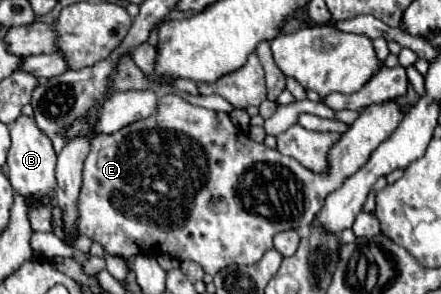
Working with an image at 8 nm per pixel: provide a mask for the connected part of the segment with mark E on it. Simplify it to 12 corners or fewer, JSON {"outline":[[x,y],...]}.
{"outline":[[159,95],[95,135],[79,235],[217,275],[253,265],[397,129],[367,107],[327,171]]}

